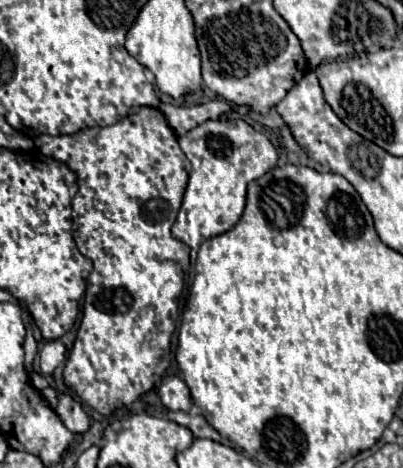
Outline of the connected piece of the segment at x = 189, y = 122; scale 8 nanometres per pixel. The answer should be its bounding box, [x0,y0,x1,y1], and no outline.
[159,100,229,134]

